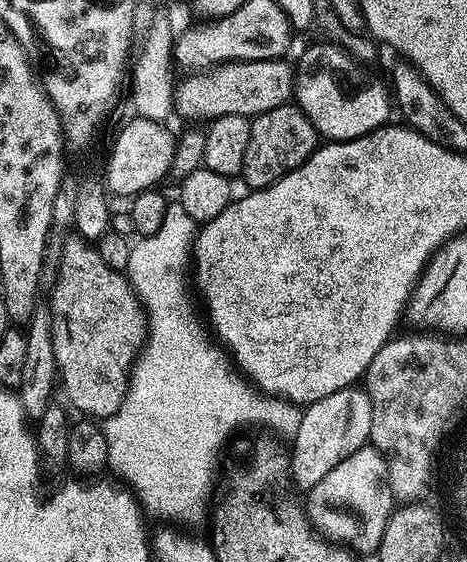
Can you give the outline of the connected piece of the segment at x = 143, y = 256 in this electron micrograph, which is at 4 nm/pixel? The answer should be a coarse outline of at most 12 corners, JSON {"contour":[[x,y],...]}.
{"contour":[[172,201],[131,247],[147,340],[107,466],[148,515],[207,498],[238,426],[300,407],[231,372],[190,306],[197,223]]}

